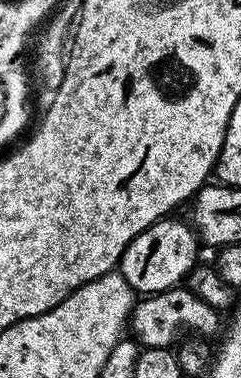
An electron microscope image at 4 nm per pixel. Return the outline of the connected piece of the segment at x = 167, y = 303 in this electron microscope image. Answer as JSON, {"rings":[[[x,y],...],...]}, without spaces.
{"rings":[[[176,286],[136,299],[135,307],[131,310],[129,332],[143,348],[171,348],[180,343],[179,335],[183,331],[196,332],[199,338],[218,337],[221,332],[218,310],[209,301],[202,300],[197,293],[190,292],[187,286]]]}

